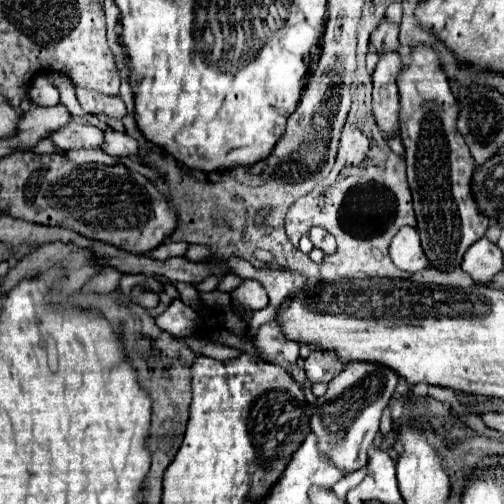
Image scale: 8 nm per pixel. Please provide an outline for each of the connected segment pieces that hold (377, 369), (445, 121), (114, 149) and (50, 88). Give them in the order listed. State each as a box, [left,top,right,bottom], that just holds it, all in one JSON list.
[[310,362,398,474],[400,46,488,272],[100,128,138,158],[28,76,60,106]]

